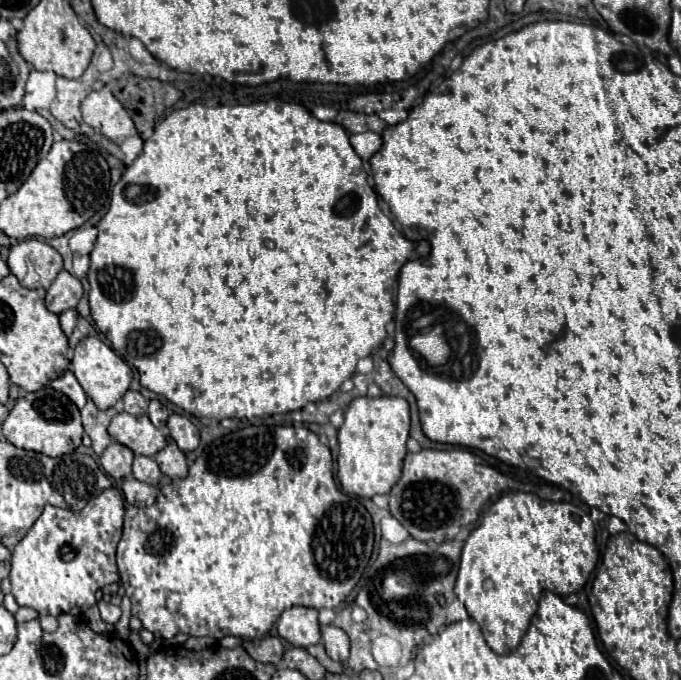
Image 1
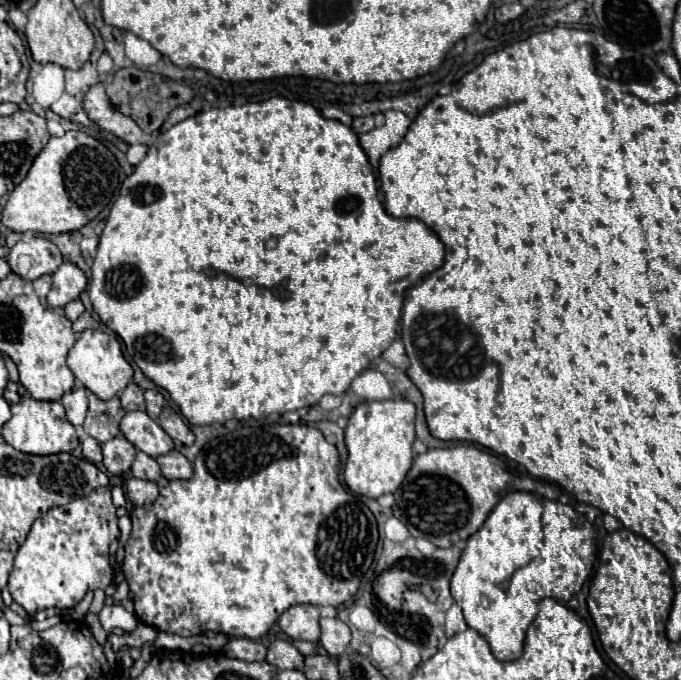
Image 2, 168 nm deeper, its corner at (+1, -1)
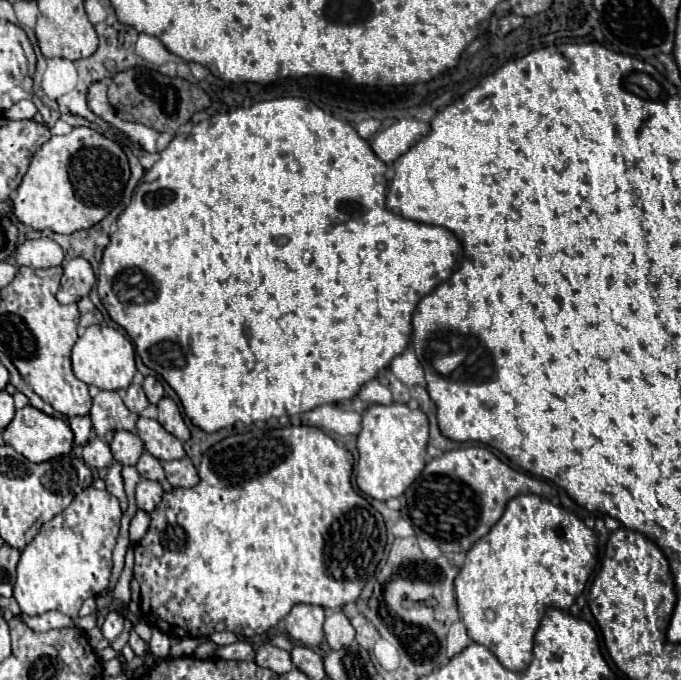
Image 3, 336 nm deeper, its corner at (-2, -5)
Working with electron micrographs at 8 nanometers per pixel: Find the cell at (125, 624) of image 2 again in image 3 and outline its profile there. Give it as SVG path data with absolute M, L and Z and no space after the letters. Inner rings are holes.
M108 613L106 621L104 621L104 625L102 625L102 635L112 643L112 641L122 633L122 627L124 627L122 615L118 615L118 613Z

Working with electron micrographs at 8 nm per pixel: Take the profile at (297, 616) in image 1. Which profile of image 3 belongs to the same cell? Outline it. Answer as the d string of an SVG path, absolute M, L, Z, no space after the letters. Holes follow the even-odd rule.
M294 605L286 617L286 629L292 641L318 647L324 641L324 609L318 605Z

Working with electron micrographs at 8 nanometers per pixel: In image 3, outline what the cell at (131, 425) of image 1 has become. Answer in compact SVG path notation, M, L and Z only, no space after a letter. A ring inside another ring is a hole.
M140 417L136 423L136 433L144 441L148 453L158 457L160 461L172 461L186 457L182 441L168 433L156 419Z

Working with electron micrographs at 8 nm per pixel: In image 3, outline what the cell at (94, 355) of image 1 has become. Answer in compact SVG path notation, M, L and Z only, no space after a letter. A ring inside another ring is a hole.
M90 325L72 347L72 369L74 375L86 385L96 385L100 389L126 389L136 373L134 347L124 333L108 325Z

